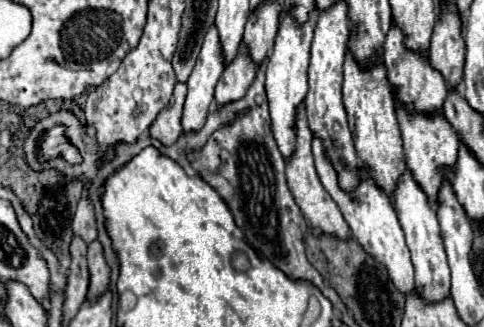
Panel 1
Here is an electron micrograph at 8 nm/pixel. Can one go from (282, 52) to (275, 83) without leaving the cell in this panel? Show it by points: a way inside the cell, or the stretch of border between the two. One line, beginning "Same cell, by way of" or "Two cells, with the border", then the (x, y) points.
Same cell, by way of (282, 74)

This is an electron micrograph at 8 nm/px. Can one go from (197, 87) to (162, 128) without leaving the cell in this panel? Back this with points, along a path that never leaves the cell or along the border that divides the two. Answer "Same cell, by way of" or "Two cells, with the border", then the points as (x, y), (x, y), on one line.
Two cells, with the border (183, 133), (181, 119), (184, 104), (186, 101), (186, 96), (188, 93), (187, 83)

